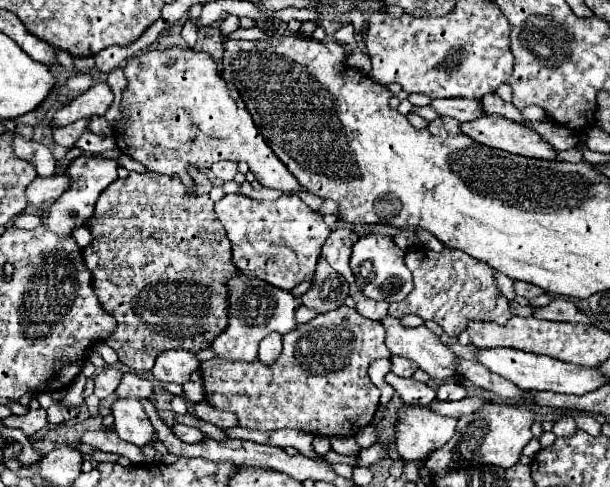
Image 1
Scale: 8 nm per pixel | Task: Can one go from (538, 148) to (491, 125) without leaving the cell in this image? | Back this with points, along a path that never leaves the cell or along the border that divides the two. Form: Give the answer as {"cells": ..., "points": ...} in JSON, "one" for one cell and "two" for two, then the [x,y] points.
{"cells":"one","points":[[516,135]]}

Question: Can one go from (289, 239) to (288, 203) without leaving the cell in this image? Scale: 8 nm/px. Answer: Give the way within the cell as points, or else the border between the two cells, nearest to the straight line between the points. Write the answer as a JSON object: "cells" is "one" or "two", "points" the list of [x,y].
{"cells":"one","points":[[302,222]]}

